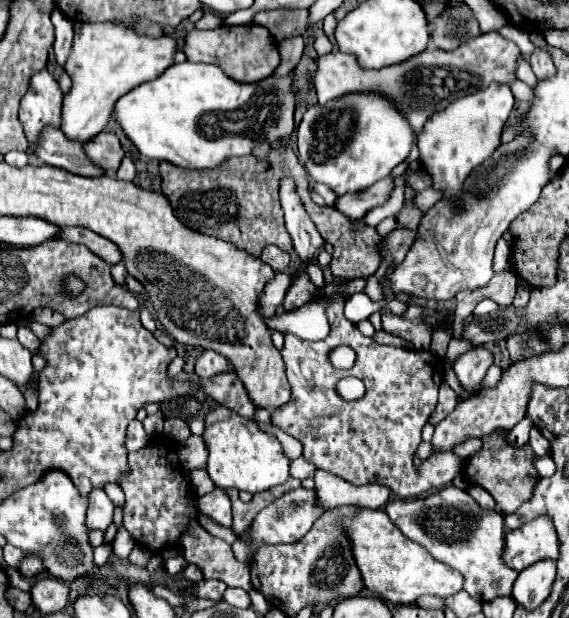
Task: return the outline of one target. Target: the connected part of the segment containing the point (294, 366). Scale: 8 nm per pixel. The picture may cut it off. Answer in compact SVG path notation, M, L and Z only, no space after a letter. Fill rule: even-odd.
M331 303L327 315L329 315L331 333L323 341L313 343L313 341L301 341L295 335L285 335L285 347L281 355L287 365L287 379L291 383L293 395L283 407L273 411L271 423L279 425L285 433L293 435L303 443L303 457L307 461L311 461L315 467L331 471L333 475L339 475L351 485L379 483L401 499L417 497L427 493L429 489L449 485L451 479L463 467L463 459L459 459L452 451L434 454L418 467L413 463L417 445L421 441L421 429L437 405L437 389L443 375L443 361L431 351L413 351L413 349L379 345L373 339L361 335L355 323L345 319L343 303ZM337 345L349 345L357 351L357 363L349 371L337 371L327 361L327 353L331 353ZM365 363L381 363L381 379L373 379L373 367L365 367ZM347 375L361 379L365 385L371 385L371 389L367 389L357 403L345 403L335 391L335 383L339 381L339 377Z

